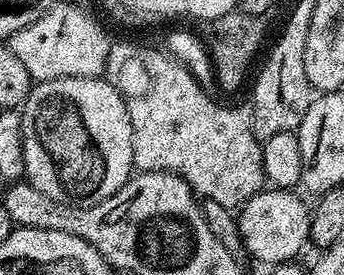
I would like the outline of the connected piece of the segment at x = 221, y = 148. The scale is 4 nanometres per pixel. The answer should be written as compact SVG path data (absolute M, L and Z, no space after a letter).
M123 41L120 45L119 42L112 44L109 55L107 56L105 79L123 96L123 102L129 111L129 119L133 127L133 166L136 170L144 173L148 173L149 171L175 173L179 177L184 177L200 198L212 201L213 203L221 203L221 207L232 211L238 210L239 206L245 204L254 193L264 188L263 146L251 126L250 108L230 109L227 105L218 105L218 103L199 86L200 78L196 76L196 74L191 73L182 62L176 61L169 52L164 51L162 48L160 48L160 50L154 49L151 45L134 45L131 41Z

